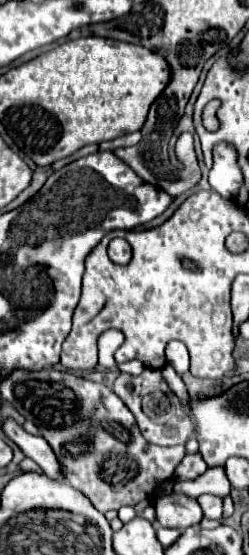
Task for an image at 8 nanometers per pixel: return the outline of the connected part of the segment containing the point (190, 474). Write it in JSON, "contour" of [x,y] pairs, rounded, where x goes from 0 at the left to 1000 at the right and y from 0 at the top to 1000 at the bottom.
{"contour":[[[775,816],[751,820],[743,831],[727,831],[727,838],[711,841],[703,863],[791,863],[791,856],[831,849],[831,834],[815,831],[807,816]]]}

